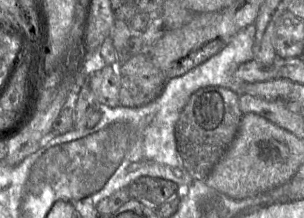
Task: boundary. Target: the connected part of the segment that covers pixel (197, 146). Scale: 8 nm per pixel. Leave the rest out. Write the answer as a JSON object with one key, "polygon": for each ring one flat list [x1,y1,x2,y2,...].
{"polygon":[[210,86,191,95,175,124,175,140,184,167,195,180,206,180,233,142,242,117,239,95,230,89]]}

